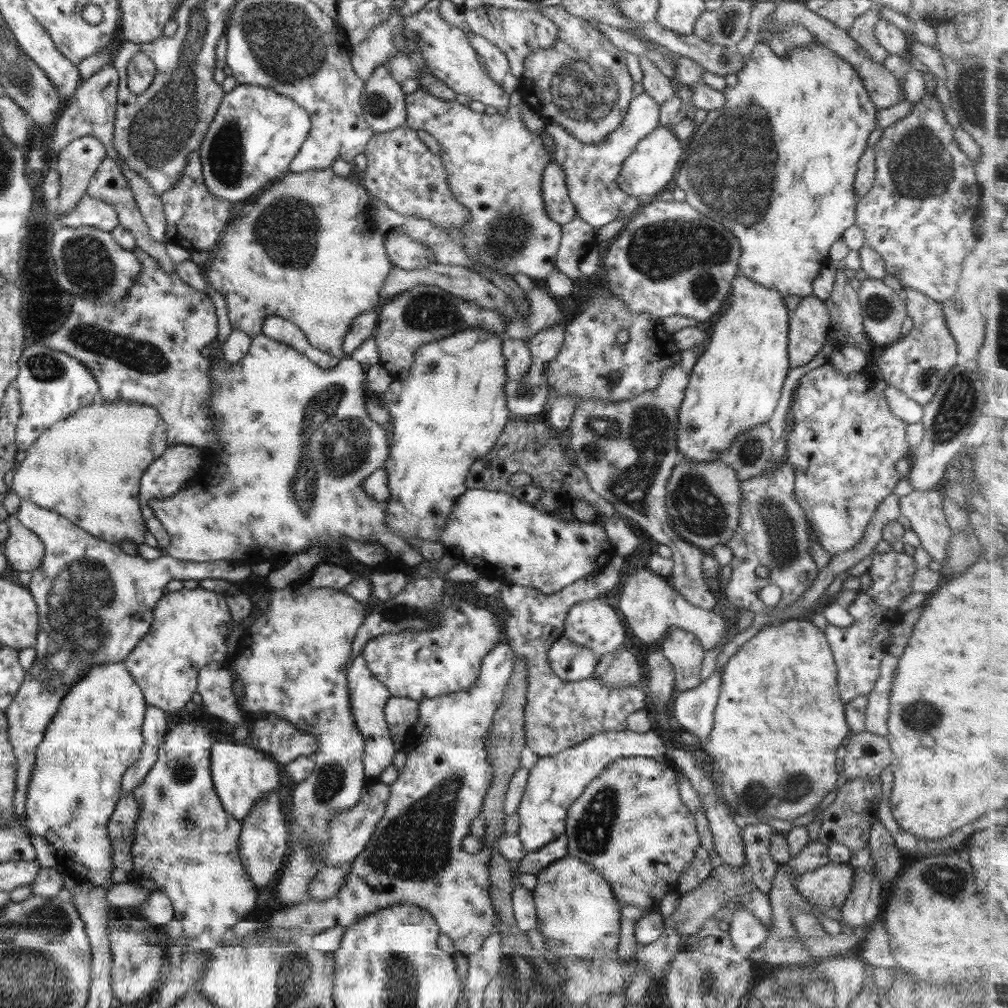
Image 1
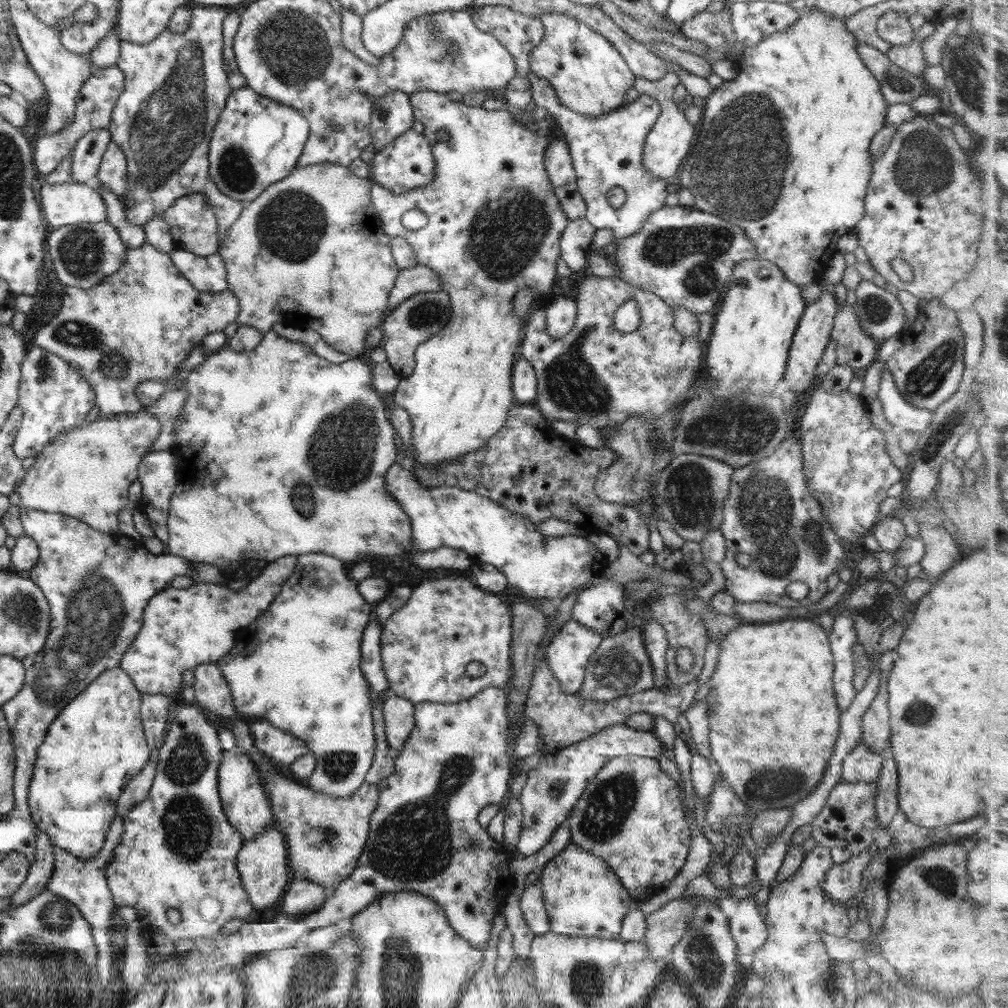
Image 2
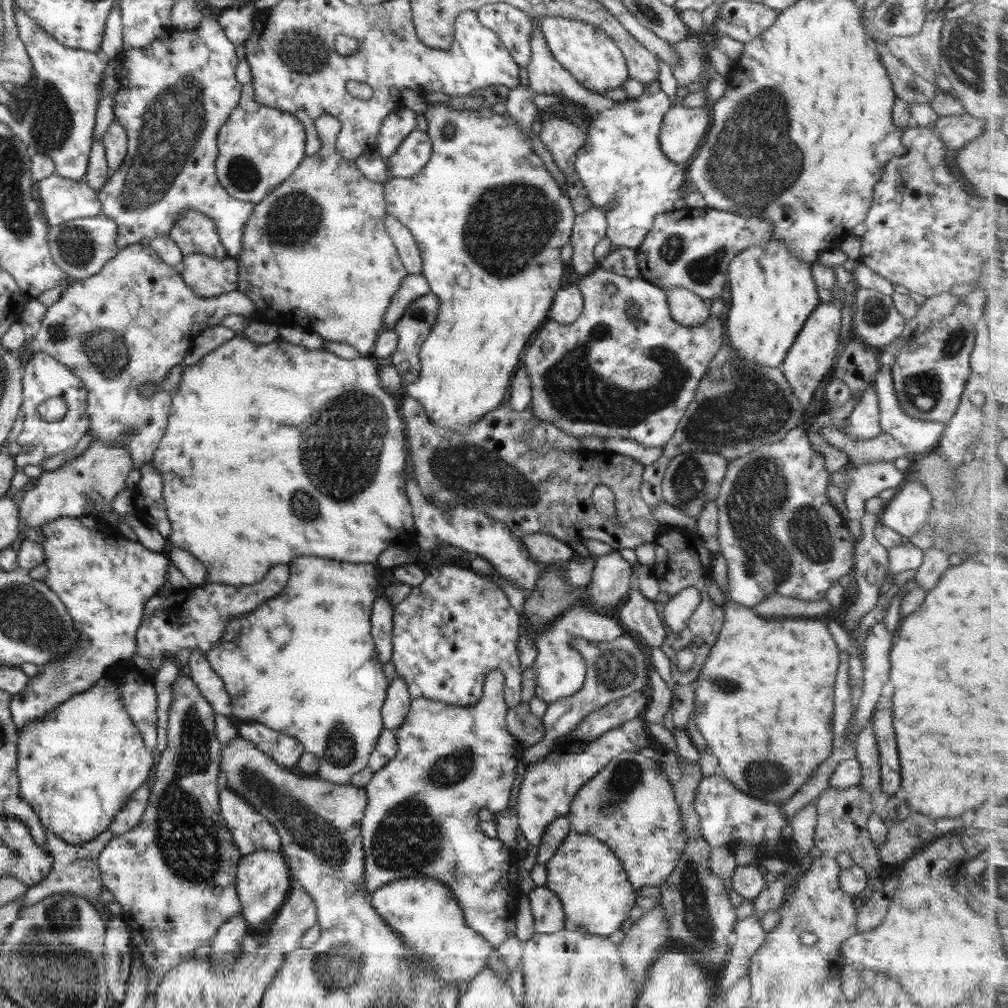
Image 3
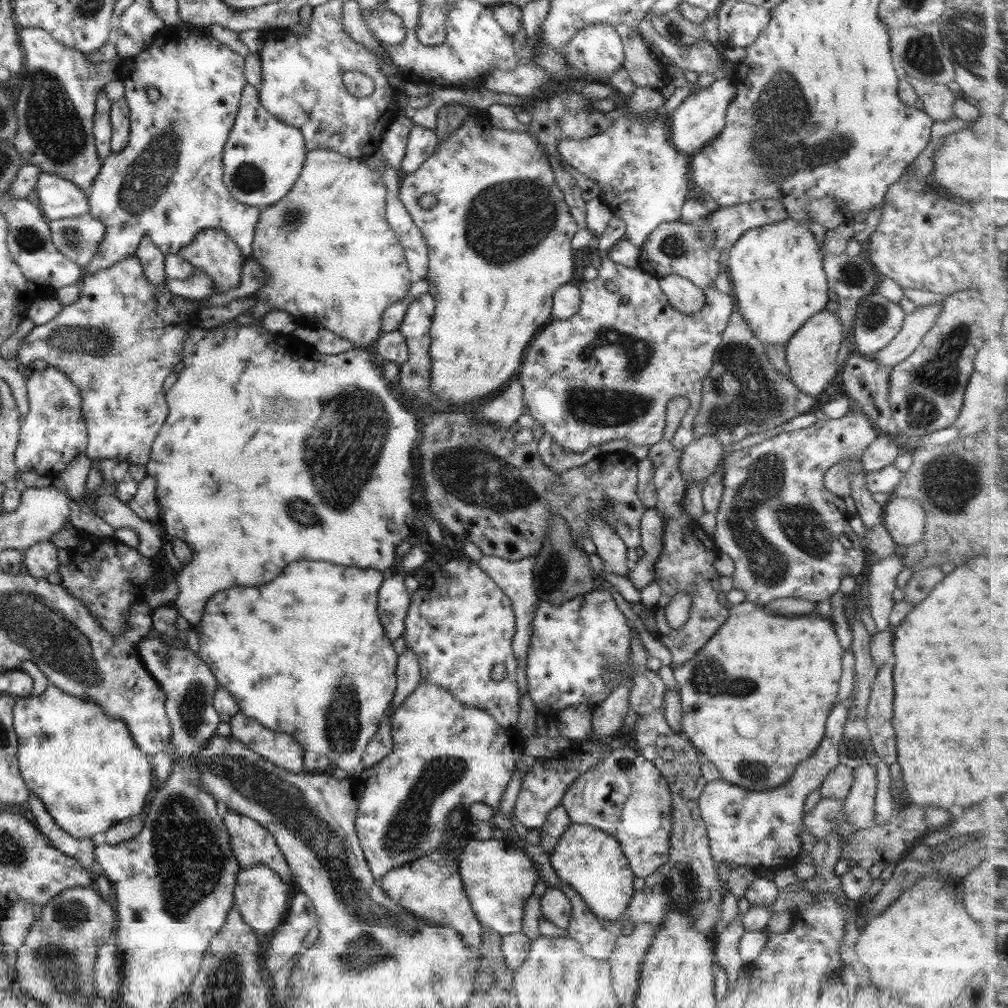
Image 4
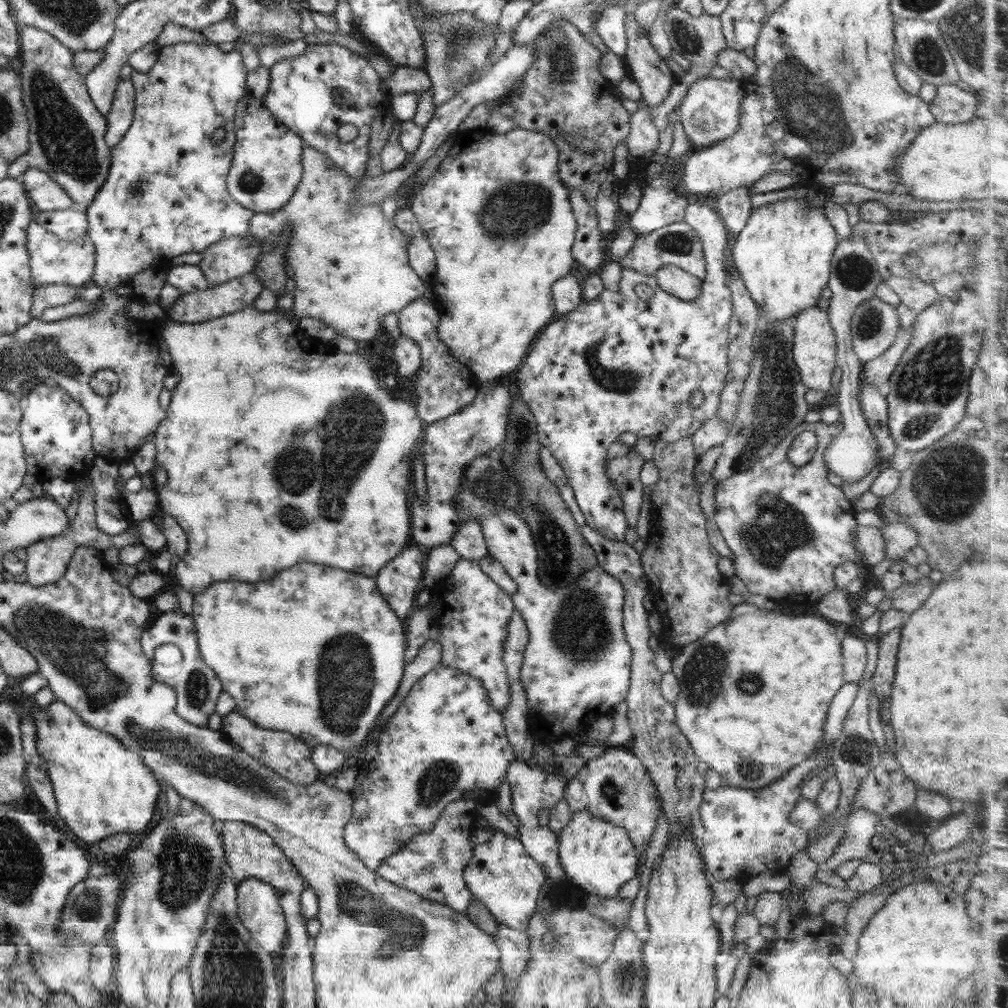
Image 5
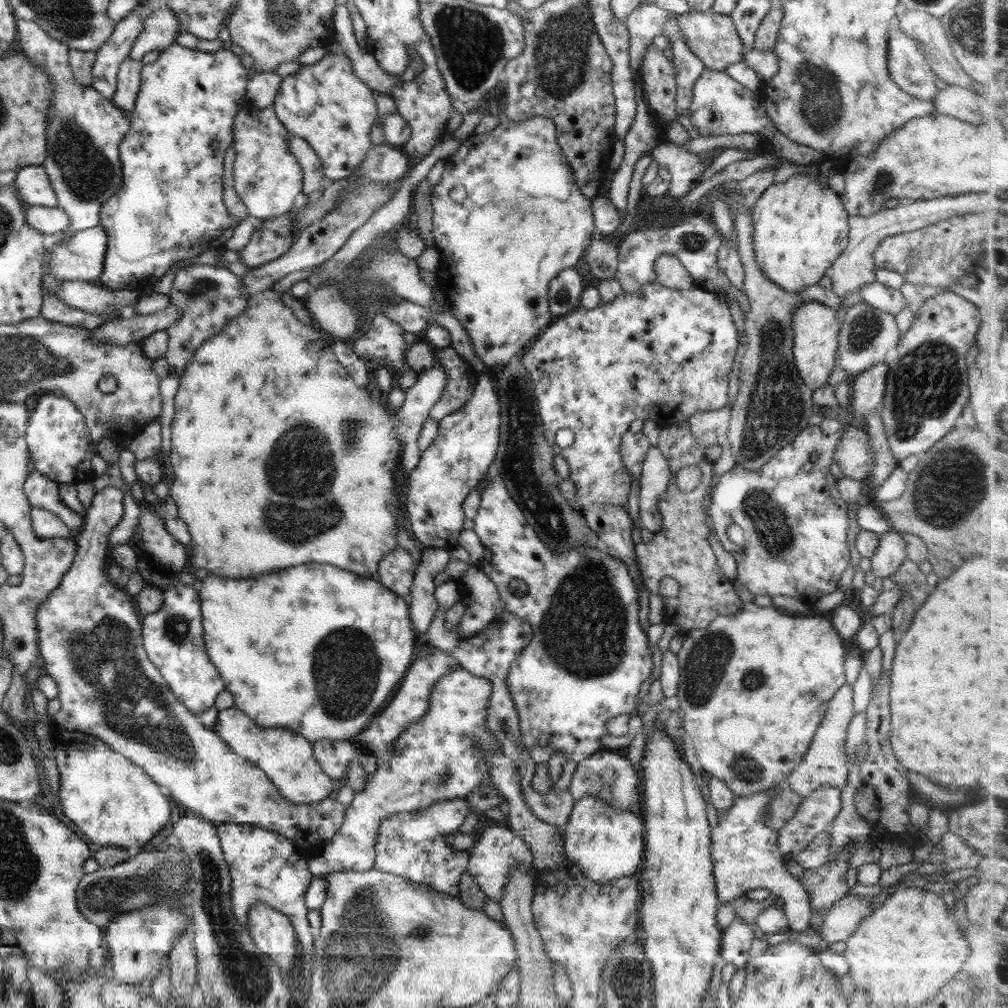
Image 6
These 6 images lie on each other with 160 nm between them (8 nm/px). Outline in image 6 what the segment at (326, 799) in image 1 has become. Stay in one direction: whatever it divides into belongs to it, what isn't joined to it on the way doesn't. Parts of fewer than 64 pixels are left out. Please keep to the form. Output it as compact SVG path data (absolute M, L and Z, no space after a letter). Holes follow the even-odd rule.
M317 562L305 564L306 566L292 566L288 570L280 570L274 574L254 578L252 582L250 580L220 578L218 575L208 574L198 584L198 595L202 599L202 626L206 653L210 662L214 664L223 678L225 692L232 694L234 706L248 715L256 725L264 728L288 729L307 738L311 743L322 741L324 738L328 738L330 741L332 739L352 740L356 734L366 728L374 716L392 698L392 694L414 661L413 658L419 647L419 637L412 628L409 602L392 593L379 580L365 578L334 565ZM322 636L324 636L324 686L322 686Z

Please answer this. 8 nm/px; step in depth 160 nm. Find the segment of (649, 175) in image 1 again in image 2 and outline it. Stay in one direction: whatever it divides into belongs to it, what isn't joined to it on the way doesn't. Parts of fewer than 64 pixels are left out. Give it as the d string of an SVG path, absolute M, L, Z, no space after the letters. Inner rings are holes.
M668 70L660 80L646 80L646 78L635 77L633 88L640 94L650 95L660 103L661 114L653 125L648 138L646 138L646 146L644 146L642 167L646 171L650 171L654 177L660 177L664 180L675 180L684 158L690 151L692 140L695 140L695 126L685 118L684 112L678 109L673 100L675 88L681 84L681 80L674 71Z

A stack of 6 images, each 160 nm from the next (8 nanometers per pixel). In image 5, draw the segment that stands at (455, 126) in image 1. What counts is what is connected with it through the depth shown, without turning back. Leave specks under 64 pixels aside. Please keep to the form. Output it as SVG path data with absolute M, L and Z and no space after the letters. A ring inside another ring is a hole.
M515 127L506 134L497 134L487 128L475 129L463 135L452 144L448 156L442 160L440 168L428 182L419 187L414 186L411 192L410 210L420 223L430 247L435 252L436 274L432 281L431 293L433 305L440 313L437 337L446 345L447 351L460 364L467 366L474 378L482 383L501 383L501 378L521 365L533 341L541 330L557 317L553 301L552 285L568 276L575 260L571 250L574 244L578 223L569 199L569 189L560 181L558 169L558 149L548 135L532 130Z

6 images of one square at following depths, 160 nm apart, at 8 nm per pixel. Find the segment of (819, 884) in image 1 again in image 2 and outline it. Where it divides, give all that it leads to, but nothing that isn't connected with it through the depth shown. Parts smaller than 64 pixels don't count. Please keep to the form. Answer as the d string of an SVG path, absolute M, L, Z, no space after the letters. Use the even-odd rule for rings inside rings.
M869 850L852 855L848 862L833 864L826 873L821 889L834 902L846 903L850 898L858 897L862 892L863 870L872 862Z

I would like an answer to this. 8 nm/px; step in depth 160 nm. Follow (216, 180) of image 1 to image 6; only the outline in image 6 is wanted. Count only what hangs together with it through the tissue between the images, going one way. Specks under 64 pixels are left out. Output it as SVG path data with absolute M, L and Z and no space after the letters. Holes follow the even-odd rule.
M244 100L233 122L235 160L233 187L250 216L268 220L281 217L293 208L302 195L303 171L288 148L288 132L273 108L257 108Z

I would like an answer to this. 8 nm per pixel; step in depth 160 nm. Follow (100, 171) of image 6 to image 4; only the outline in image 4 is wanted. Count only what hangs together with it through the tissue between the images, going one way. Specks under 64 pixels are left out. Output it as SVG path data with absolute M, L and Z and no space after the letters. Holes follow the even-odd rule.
M19 27L18 36L26 58L26 67L15 104L18 131L12 138L12 145L20 153L24 165L34 164L41 172L64 178L88 194L103 163L97 153L93 132L96 96L105 84L118 78L116 61L91 63L83 52L64 46L52 38L50 33L38 27Z

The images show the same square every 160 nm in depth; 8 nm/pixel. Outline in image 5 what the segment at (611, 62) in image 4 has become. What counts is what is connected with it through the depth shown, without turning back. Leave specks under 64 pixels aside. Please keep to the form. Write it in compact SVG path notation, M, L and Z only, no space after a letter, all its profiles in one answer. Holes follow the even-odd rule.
M617 4L605 6L598 14L595 29L598 36L607 44L610 53L624 58L627 49L627 36L624 21L627 12Z

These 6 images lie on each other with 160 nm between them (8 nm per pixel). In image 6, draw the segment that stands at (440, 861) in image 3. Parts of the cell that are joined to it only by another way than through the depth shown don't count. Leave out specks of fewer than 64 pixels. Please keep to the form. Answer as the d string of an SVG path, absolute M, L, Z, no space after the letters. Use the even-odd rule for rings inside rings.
M456 667L451 673L440 678L432 689L428 714L420 718L416 724L404 729L393 742L397 755L389 759L380 757L376 772L367 774L364 788L356 791L351 806L345 808L345 819L330 842L322 848L316 848L316 853L307 858L308 870L314 877L324 876L330 871L348 869L356 872L370 870L374 866L375 844L379 835L380 825L385 818L401 812L416 812L427 808L433 802L465 798L475 788L491 780L489 764L477 755L477 748L499 752L501 746L498 739L486 728L487 706L492 694L492 685L488 679L470 674L462 667ZM502 824L488 827L479 836L478 842L470 850L467 871L474 877L476 884L485 896L494 902L500 902L505 886L516 863L533 863L533 855L527 844L508 826Z

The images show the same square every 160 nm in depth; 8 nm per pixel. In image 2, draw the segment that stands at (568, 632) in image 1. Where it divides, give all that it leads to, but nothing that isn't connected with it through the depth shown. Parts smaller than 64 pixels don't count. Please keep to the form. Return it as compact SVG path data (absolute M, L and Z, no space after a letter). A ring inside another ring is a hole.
M606 580L591 584L578 594L572 619L596 634L608 638L626 630L624 622L625 588L620 583Z

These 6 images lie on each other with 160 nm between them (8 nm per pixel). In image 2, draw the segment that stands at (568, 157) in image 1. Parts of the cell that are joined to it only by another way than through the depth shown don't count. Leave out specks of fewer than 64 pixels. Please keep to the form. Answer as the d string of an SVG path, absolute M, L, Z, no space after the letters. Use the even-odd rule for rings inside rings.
M533 72L528 74L528 78L534 106L548 111L548 118L560 129L556 134L568 143L578 192L586 203L585 219L597 229L610 229L615 242L638 234L648 216L666 204L666 196L674 188L675 180L654 177L642 167L646 138L661 114L660 103L650 95L640 94L635 102L624 102L614 111L598 117L586 117L560 103L560 97L545 78ZM616 187L623 188L626 193L625 202L619 209L608 202L608 192Z

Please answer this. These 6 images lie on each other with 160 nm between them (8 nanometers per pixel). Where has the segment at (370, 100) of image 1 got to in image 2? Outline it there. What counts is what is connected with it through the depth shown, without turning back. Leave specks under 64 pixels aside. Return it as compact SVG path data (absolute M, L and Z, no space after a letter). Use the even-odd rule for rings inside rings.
M343 8L340 29L342 42L346 50L351 51L356 57L368 64L377 64L379 62L379 58L368 52L361 41L363 16L358 16L355 12ZM395 90L382 95L374 102L370 118L370 135L376 150L384 149L400 137L400 134L413 129L416 123L409 94Z

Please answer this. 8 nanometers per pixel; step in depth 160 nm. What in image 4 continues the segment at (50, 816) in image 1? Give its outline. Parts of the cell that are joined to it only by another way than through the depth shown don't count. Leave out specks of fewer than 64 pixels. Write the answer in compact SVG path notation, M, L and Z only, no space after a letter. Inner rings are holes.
M52 683L39 696L17 698L13 706L13 727L17 736L19 771L27 789L46 807L47 813L64 832L77 839L104 834L125 818L140 817L146 794L152 788L149 757L133 741L120 720L108 718L92 701L73 697Z

